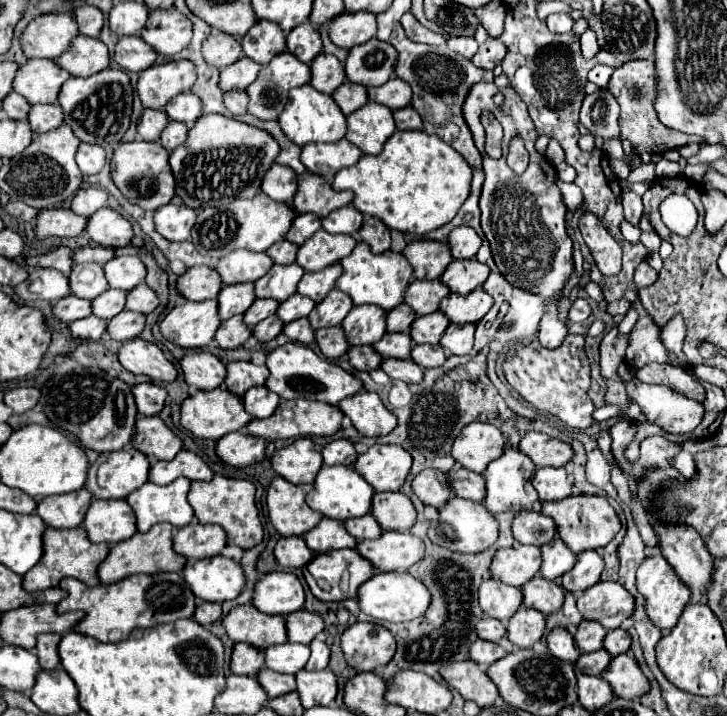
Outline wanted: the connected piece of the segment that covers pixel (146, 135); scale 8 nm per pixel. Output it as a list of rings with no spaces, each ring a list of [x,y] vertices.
[[[144,110],[138,120],[136,134],[140,140],[156,142],[160,138],[160,130],[166,128],[166,124],[168,124],[168,120],[166,120],[164,110]]]

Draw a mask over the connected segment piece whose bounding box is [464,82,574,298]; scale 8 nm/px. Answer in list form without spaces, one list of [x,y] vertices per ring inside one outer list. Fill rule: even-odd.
[[[474,84],[466,96],[464,102],[464,120],[474,136],[476,148],[482,152],[484,158],[484,186],[480,196],[480,212],[482,212],[482,230],[484,236],[490,242],[490,250],[494,256],[496,266],[500,268],[502,276],[528,292],[540,294],[544,298],[560,296],[566,280],[574,272],[572,262],[572,240],[566,234],[564,218],[566,218],[566,206],[562,204],[562,194],[554,182],[554,166],[540,156],[534,148],[534,142],[538,138],[532,118],[526,110],[526,104],[520,98],[506,98],[502,106],[494,104],[494,92],[498,88],[494,84]],[[482,110],[494,112],[494,116],[504,126],[504,140],[502,150],[504,156],[500,160],[492,160],[484,152],[484,126],[480,124]],[[518,134],[524,140],[526,150],[530,152],[530,164],[524,174],[514,174],[512,168],[506,164],[508,144]]]

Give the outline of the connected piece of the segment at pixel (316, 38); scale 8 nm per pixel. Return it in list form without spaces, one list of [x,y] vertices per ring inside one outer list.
[[[304,22],[290,30],[290,34],[286,36],[286,46],[288,52],[292,52],[298,60],[310,64],[312,58],[322,52],[322,38],[310,22]]]

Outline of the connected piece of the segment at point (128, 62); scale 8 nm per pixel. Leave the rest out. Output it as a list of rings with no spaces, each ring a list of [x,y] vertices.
[[[122,36],[114,50],[114,62],[126,72],[142,72],[156,60],[156,52],[140,36]]]

